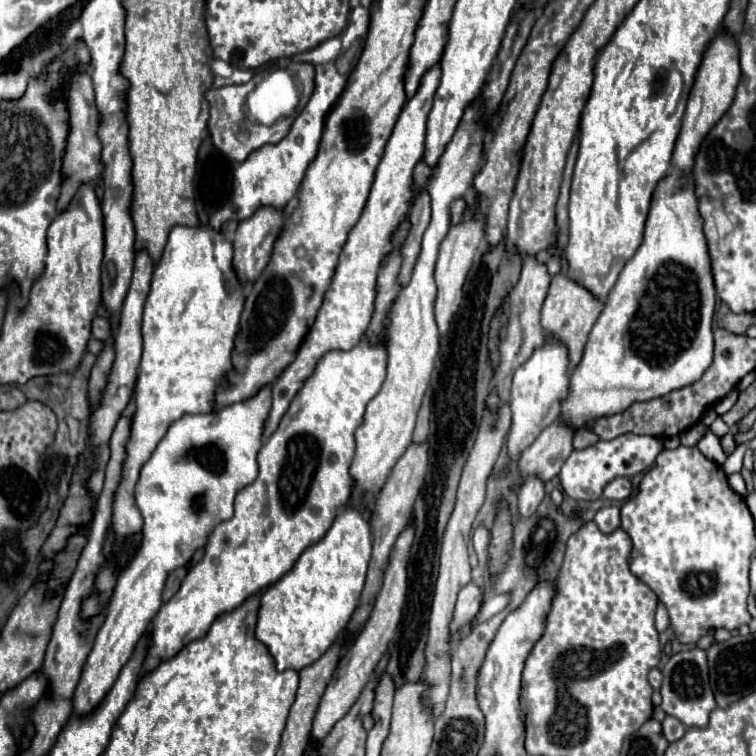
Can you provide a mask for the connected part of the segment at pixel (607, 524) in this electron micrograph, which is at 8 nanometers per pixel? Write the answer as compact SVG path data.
M603 507L597 511L595 519L593 519L599 527L601 533L613 533L615 529L619 529L619 507Z

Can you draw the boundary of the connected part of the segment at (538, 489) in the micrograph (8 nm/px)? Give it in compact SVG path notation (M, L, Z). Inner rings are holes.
M525 479L523 487L519 491L519 497L517 497L519 515L525 519L531 517L543 497L545 497L545 485L539 479Z

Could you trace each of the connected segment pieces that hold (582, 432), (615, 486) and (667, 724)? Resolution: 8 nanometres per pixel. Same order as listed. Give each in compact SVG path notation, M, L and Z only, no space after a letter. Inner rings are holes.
M583 427L583 429L579 429L579 431L575 433L573 447L575 447L575 449L583 449L583 447L589 447L589 445L595 445L597 441L599 441L599 435L597 435L595 431Z
M619 477L613 479L605 489L603 489L603 497L611 499L611 501L625 501L629 499L633 493L633 483L627 477Z
M665 717L665 721L663 721L663 735L665 735L665 739L667 739L669 743L679 741L679 739L685 735L685 731L687 731L687 729L685 729L677 719Z

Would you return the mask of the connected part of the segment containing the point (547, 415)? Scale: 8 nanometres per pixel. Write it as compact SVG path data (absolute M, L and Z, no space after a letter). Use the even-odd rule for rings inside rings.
M545 341L543 347L533 351L533 355L515 371L511 387L511 427L507 435L507 453L511 461L517 461L521 451L537 439L543 427L549 427L559 417L559 401L567 397L569 391L567 363L567 349L561 343Z

